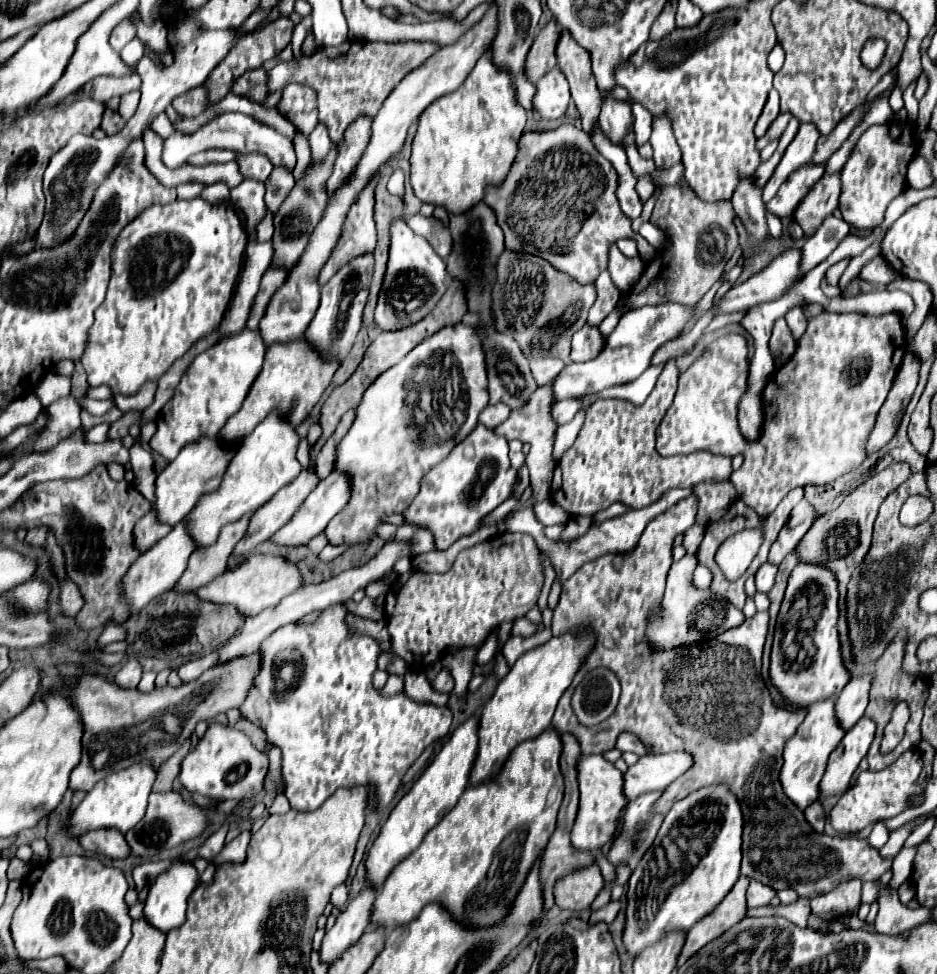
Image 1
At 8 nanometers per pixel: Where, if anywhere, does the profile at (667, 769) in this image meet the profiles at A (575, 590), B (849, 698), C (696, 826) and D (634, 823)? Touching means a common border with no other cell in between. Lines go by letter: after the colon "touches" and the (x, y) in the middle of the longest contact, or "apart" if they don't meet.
A: touches (677, 750)
B: apart
C: apart
D: touches (646, 791)

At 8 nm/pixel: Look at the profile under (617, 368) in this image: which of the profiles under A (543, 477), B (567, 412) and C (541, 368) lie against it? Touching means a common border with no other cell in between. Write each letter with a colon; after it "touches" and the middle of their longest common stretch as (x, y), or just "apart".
A: touches (553, 390)
B: touches (569, 397)
C: touches (559, 373)

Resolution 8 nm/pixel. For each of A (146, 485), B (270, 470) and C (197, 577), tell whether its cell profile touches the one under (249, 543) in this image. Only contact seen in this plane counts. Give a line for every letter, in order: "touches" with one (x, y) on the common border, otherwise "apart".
A: apart
B: touches (279, 490)
C: touches (245, 533)

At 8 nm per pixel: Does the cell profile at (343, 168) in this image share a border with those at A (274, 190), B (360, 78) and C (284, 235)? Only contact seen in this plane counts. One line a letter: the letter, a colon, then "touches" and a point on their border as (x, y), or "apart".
A: apart
B: touches (352, 124)
C: touches (332, 171)

